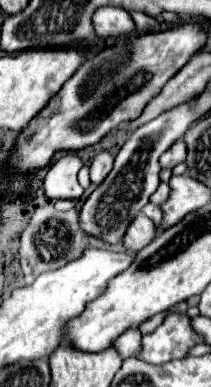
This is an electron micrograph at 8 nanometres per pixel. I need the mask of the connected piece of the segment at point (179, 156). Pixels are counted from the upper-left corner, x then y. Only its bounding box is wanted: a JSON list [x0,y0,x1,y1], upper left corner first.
[159,140,185,168]

